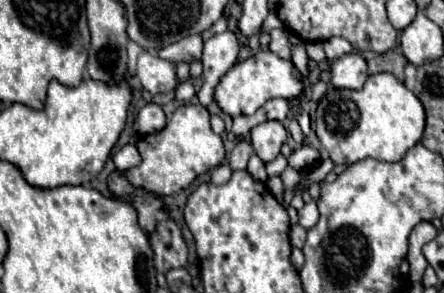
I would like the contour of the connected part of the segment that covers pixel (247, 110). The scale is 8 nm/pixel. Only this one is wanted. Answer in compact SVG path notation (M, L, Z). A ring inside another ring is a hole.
M258 51L246 61L236 63L218 81L214 89L214 101L224 113L228 113L230 117L238 117L238 115L254 115L256 109L260 109L268 99L274 99L274 97L290 99L290 97L298 97L300 91L302 91L302 83L294 79L290 61L284 61L270 51Z

